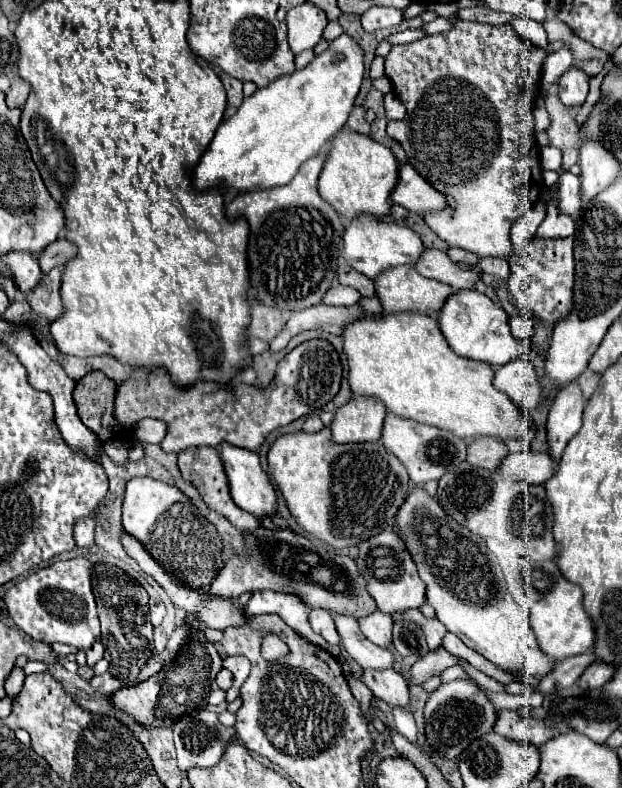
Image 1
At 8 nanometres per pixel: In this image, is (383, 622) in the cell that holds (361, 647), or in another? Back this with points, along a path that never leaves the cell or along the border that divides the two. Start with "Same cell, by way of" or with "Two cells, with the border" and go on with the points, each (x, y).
Two cells, with the border (357, 619), (362, 634), (376, 644), (376, 646), (385, 648)

